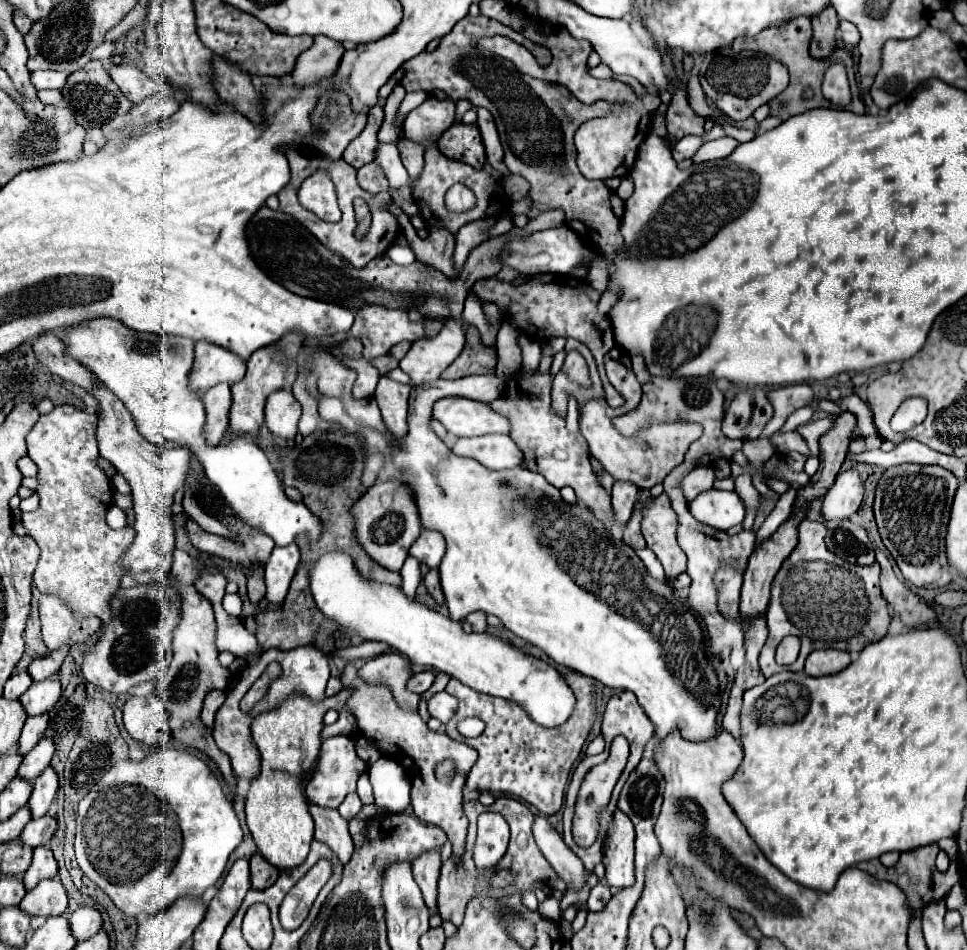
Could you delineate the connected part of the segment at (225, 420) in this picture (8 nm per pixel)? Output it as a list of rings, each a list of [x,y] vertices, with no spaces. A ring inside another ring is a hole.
[[[219,383],[201,395],[207,423],[205,423],[205,439],[207,445],[215,445],[225,437],[229,425],[229,407],[231,407],[231,391],[227,383]]]

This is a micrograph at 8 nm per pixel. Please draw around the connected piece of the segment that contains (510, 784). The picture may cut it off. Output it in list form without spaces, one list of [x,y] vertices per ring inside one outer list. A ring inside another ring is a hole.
[[[569,673],[565,675],[565,681],[575,691],[577,707],[571,715],[571,719],[557,727],[557,729],[545,729],[533,723],[527,713],[513,701],[493,699],[491,695],[477,693],[471,687],[459,683],[457,679],[451,679],[447,683],[447,693],[453,695],[459,701],[459,709],[455,717],[447,723],[447,735],[451,739],[463,741],[477,749],[479,759],[473,765],[473,769],[467,775],[467,787],[471,791],[489,791],[493,795],[511,795],[519,797],[531,805],[535,805],[543,815],[555,815],[565,799],[565,785],[569,781],[569,771],[573,763],[577,761],[583,743],[591,731],[591,725],[595,721],[595,707],[593,707],[593,679]],[[465,717],[479,717],[485,723],[485,731],[475,737],[467,739],[457,731],[457,723]]]

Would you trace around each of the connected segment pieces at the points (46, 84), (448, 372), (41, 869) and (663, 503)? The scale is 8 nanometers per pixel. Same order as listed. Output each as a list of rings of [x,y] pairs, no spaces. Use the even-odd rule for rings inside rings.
[[[35,71],[31,73],[31,83],[37,89],[61,89],[65,85],[65,71]]]
[[[465,327],[465,349],[461,355],[445,369],[441,375],[443,379],[457,379],[457,377],[467,377],[467,375],[485,375],[485,373],[495,373],[495,363],[497,363],[497,353],[493,347],[483,345],[481,335],[475,327]]]
[[[37,847],[33,851],[33,863],[27,869],[27,873],[23,875],[23,885],[27,891],[31,891],[31,887],[35,887],[39,881],[53,879],[55,875],[57,875],[57,861],[55,861],[51,849]]]
[[[661,493],[655,499],[649,499],[643,509],[641,531],[647,541],[647,547],[657,555],[661,565],[665,567],[667,579],[675,579],[687,567],[687,555],[677,543],[677,515],[671,509],[669,497]]]

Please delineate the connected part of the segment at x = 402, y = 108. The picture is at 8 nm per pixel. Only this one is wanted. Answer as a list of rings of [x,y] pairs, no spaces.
[[[417,91],[417,93],[407,93],[407,95],[405,95],[405,99],[403,99],[403,101],[401,101],[401,105],[399,105],[397,125],[401,127],[401,125],[403,125],[403,119],[407,117],[407,113],[409,113],[411,109],[419,107],[419,103],[423,103],[423,101],[425,101],[427,97],[429,97],[429,93],[425,93],[425,91]]]

